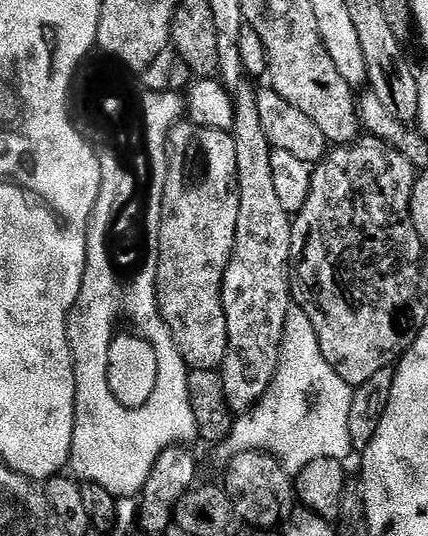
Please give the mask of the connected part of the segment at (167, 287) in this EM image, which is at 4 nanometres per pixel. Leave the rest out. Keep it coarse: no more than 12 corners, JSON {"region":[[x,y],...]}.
{"region":[[197,128],[204,183],[159,226],[157,305],[186,369],[227,354],[239,222],[232,131]]}

